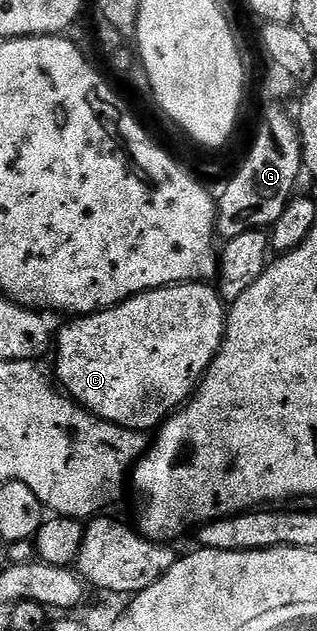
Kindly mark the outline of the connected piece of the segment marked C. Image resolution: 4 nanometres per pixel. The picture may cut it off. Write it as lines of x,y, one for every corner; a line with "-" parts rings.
190,282
187,284
172,284
170,288
156,288
150,292
144,292
138,296
132,296
130,300
124,300
122,304
116,304
114,308
108,308
102,312
91,312
78,315
65,329
61,328
55,337
55,354
57,352
57,376
61,379
60,387
82,408
98,416
100,420
106,420
112,424
118,424
124,428
130,428
136,432
146,434
160,429
161,425
182,407
196,392
205,372
213,364
214,358
221,350
221,343
225,341
225,325
227,323
227,305
221,299
221,293
216,287
205,282

